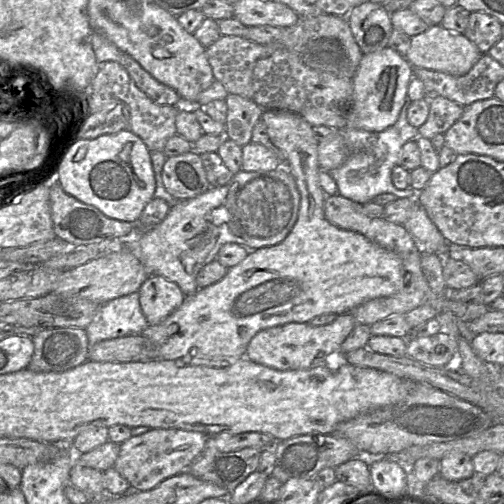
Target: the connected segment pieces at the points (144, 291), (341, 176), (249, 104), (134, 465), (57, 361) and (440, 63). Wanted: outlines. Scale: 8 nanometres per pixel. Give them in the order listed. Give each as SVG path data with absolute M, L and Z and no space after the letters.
M150 275L138 292L140 307L149 325L161 323L186 297L175 282L160 275Z
M406 101L400 111L397 121L392 126L383 131L368 132L359 129L336 131L343 133L345 144L348 150L348 155L345 162L340 167L329 172L337 184L337 194L361 205L371 202L374 197L380 194L393 194L397 198L413 198L417 195L418 192L414 191L411 188L404 190L395 188L391 178L393 168L398 165L403 145L406 142L415 140L419 137L418 129L412 126L407 120L407 110L410 103L410 101Z
M228 93L226 103L225 138L243 147L251 142L253 127L261 119L264 111L253 100L237 94Z
M151 428L146 433L131 436L120 444L113 467L129 482L131 491L148 491L162 481L186 470L200 452L208 446L209 436L202 432L176 428Z
M43 327L32 337L34 350L28 369L62 372L89 358L89 340L84 328Z
M435 25L430 26L425 32L411 37L410 49L405 58L413 68L424 68L461 76L468 73L482 55L483 53L464 34L454 33L441 25Z

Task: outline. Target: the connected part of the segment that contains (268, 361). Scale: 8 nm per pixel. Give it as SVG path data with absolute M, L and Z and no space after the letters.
M350 313L337 315L337 318L325 325L313 326L310 323L287 323L263 329L257 332L249 341L246 357L251 361L277 370L306 370L325 365L328 355L337 355L341 344L356 325L355 318Z

